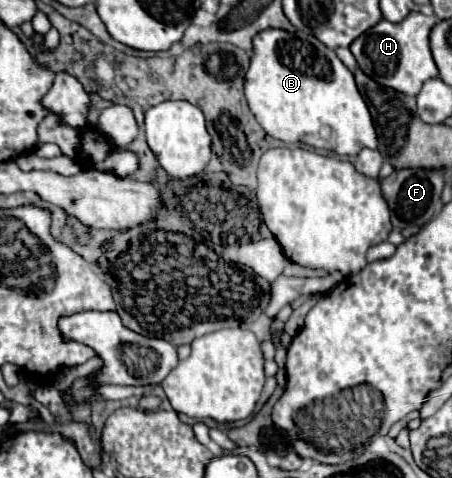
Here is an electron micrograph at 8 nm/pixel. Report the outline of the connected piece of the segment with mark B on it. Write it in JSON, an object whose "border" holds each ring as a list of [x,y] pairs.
{"border":[[[262,30],[254,36],[254,54],[246,72],[244,94],[250,112],[276,140],[286,144],[302,142],[312,148],[332,150],[342,156],[356,156],[364,146],[376,148],[376,130],[352,72],[316,36]]]}

